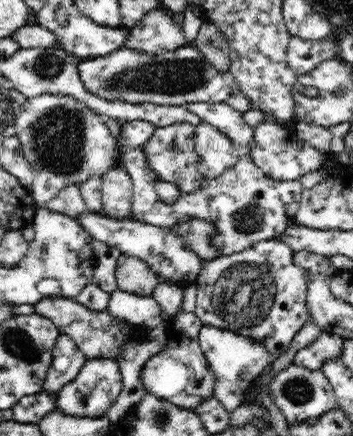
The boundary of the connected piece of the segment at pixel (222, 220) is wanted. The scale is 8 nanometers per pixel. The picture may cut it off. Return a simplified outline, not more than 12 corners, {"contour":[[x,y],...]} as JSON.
{"contour":[[141,146],[118,161],[134,186],[130,219],[213,221],[222,256],[294,221],[299,179],[266,176],[248,150],[173,204],[156,194]]}

